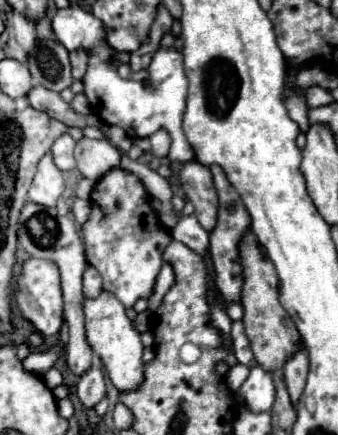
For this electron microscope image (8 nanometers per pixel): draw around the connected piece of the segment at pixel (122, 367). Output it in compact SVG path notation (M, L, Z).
M102 292L96 300L84 300L84 314L86 314L86 336L94 350L94 354L100 356L112 384L118 392L130 392L138 390L144 382L144 360L142 360L142 342L138 330L134 330L130 318L126 316L126 310L122 302L110 294Z

